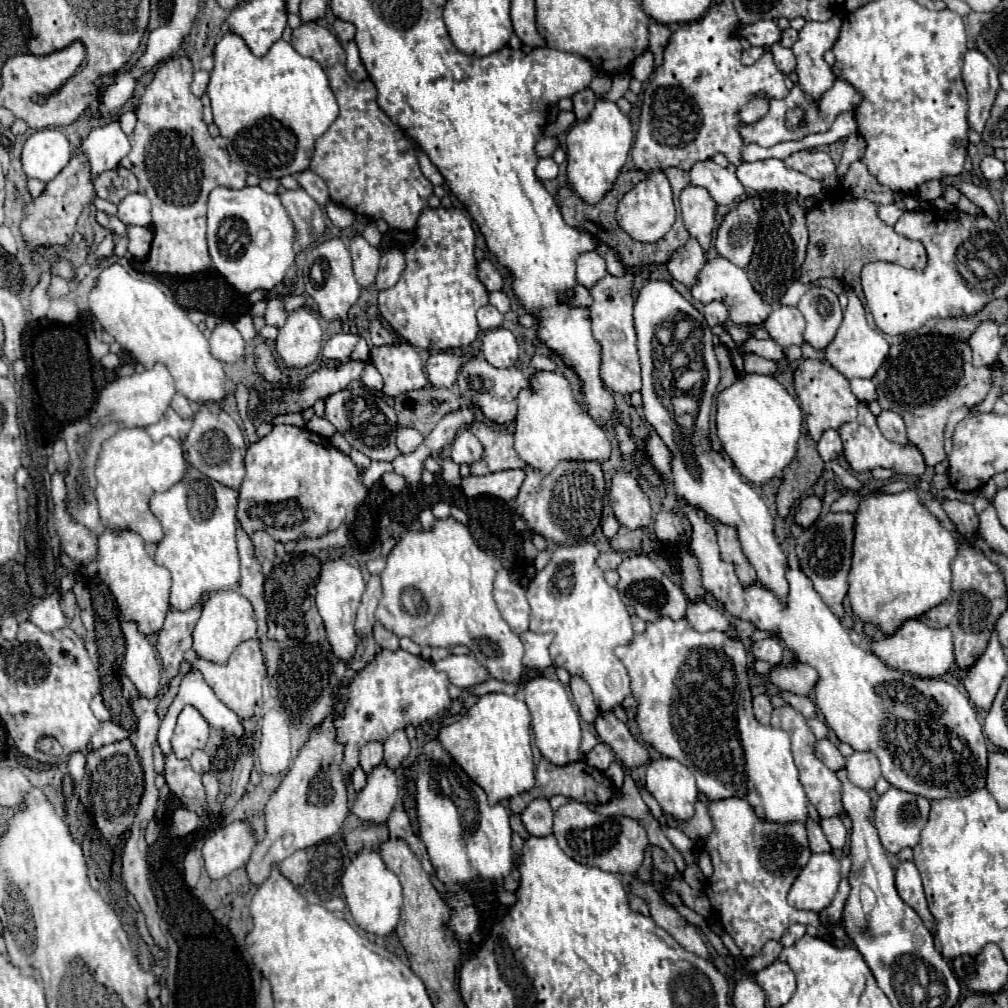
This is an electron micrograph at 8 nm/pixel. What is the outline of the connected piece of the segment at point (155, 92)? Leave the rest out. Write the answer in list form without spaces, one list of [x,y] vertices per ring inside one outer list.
[[[173,56],[159,64],[155,78],[145,88],[137,106],[137,126],[131,134],[131,152],[121,160],[121,168],[131,170],[139,180],[139,192],[151,200],[155,238],[147,260],[133,260],[133,268],[147,274],[189,276],[211,268],[205,240],[207,196],[217,184],[243,188],[247,172],[229,166],[225,138],[213,138],[203,122],[203,104],[191,94],[193,66],[187,56]]]

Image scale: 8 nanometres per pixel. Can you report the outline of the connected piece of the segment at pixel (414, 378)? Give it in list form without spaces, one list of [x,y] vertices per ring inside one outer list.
[[[393,328],[389,330],[395,336],[395,344],[371,348],[371,364],[379,370],[385,382],[383,394],[395,398],[409,390],[427,388],[429,380],[419,352],[409,342],[403,342]]]

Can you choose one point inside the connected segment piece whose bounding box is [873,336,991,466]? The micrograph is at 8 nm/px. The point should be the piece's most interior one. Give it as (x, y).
(914, 382)

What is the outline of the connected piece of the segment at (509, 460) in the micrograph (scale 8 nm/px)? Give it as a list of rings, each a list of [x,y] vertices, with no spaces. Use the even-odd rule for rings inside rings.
[[[473,422],[469,430],[481,440],[485,456],[481,462],[471,466],[471,474],[491,474],[499,470],[525,468],[525,462],[517,456],[513,448],[513,434],[505,428],[497,428],[487,422]]]

